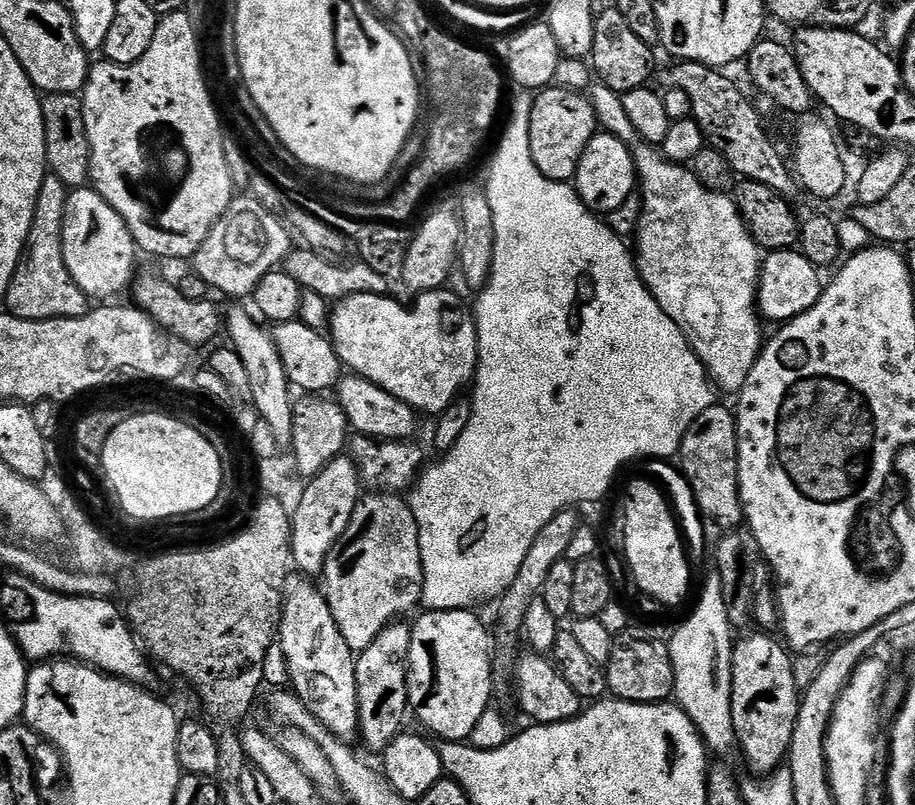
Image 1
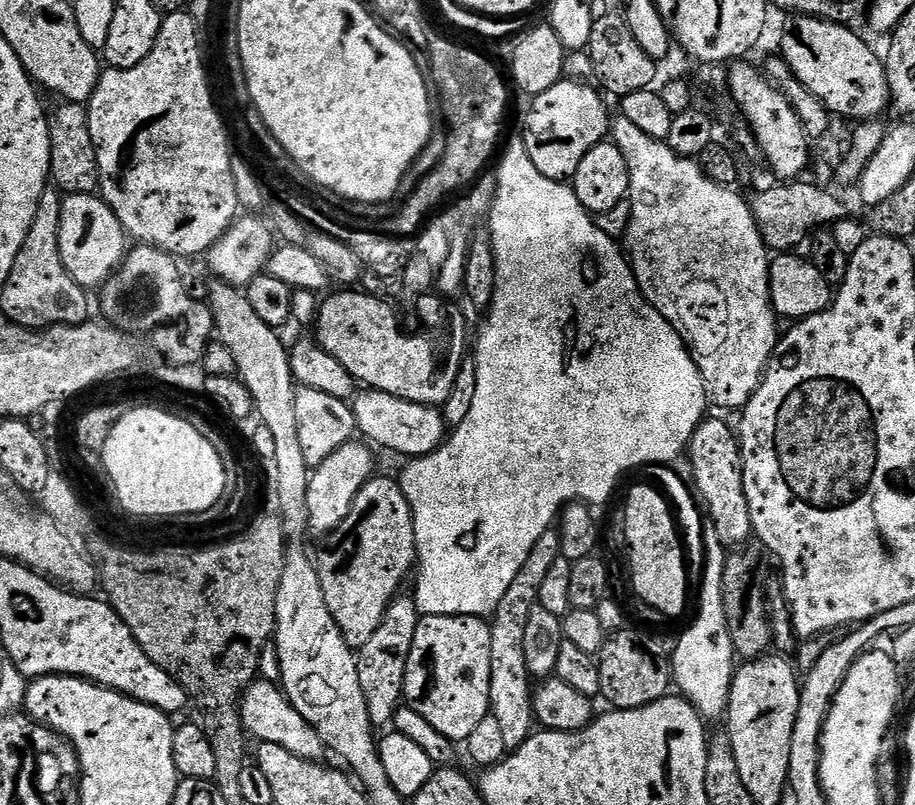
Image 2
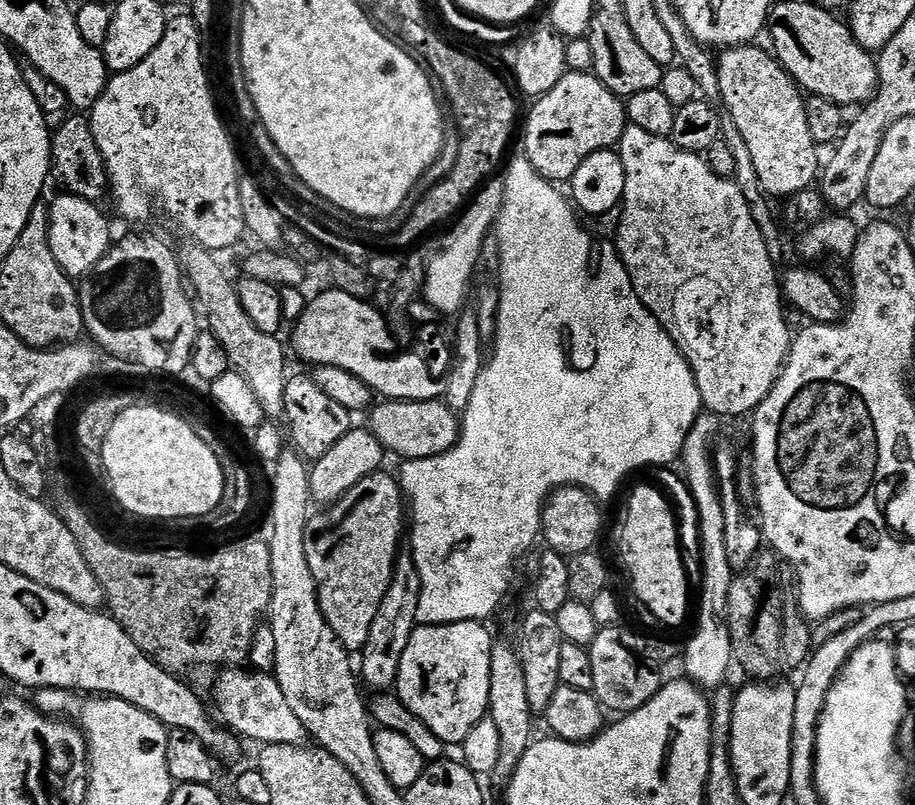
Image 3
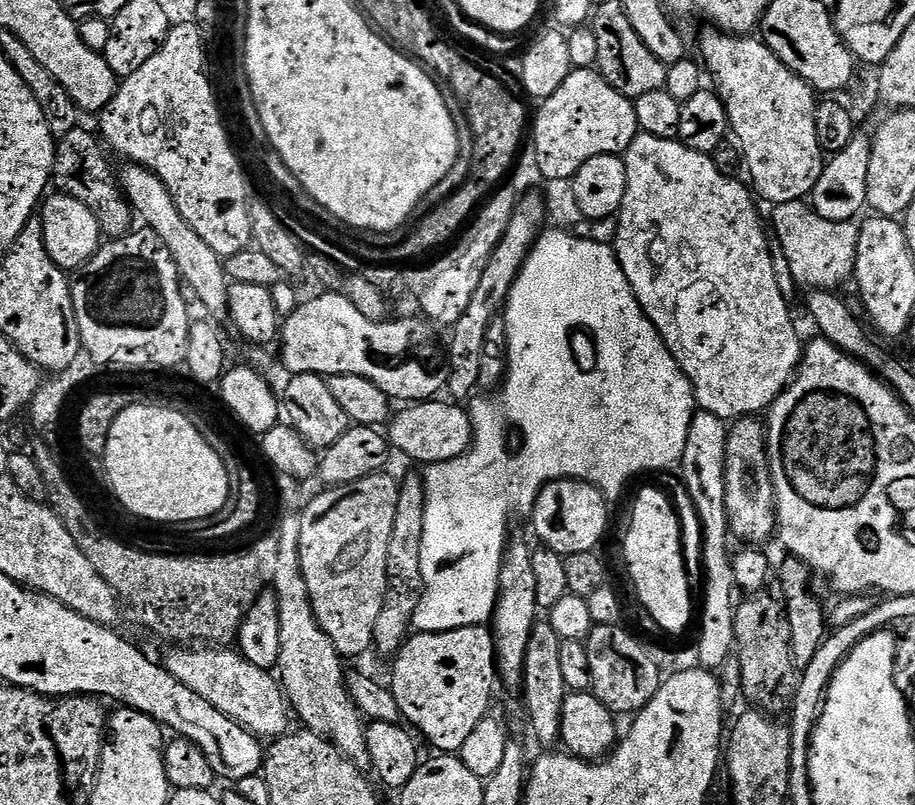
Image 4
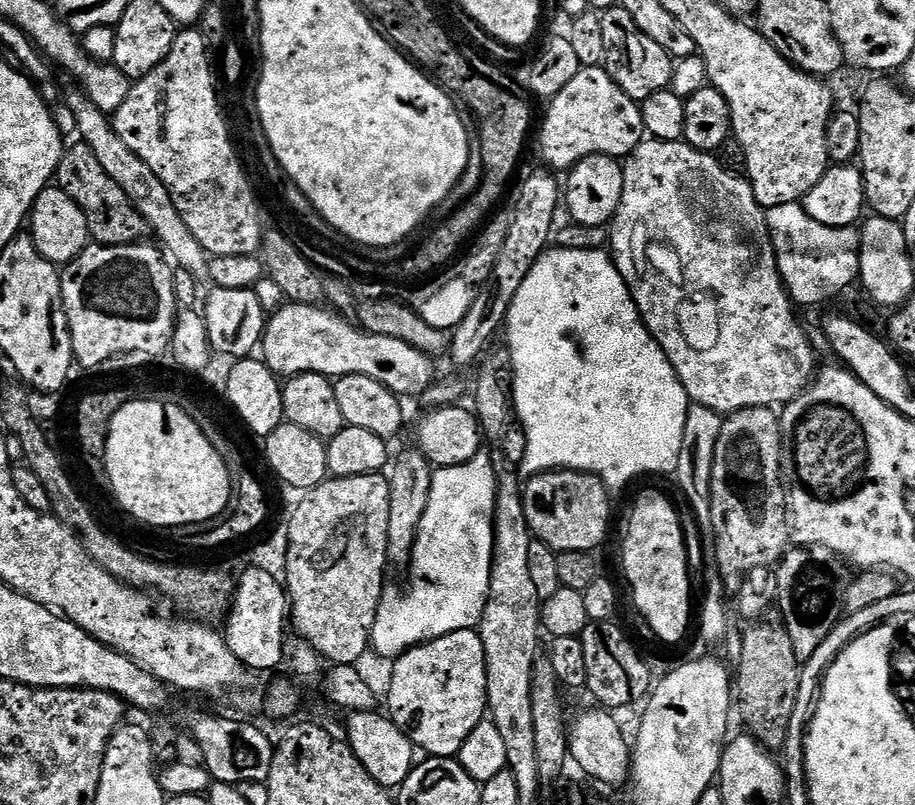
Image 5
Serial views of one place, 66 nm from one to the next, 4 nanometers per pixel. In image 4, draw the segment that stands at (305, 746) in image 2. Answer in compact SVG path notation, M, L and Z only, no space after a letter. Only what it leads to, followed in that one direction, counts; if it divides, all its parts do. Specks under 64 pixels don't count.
M176 646L171 650L173 652L168 657L163 657L164 669L170 674L174 674L174 678L178 678L178 682L182 682L182 686L190 686L190 690L194 690L194 694L202 694L202 698L206 698L206 702L210 702L210 706L214 710L226 714L234 722L241 724L247 732L253 732L255 736L261 738L275 738L283 736L289 731L290 705L279 679L271 671L259 669L239 651L228 652L232 650L224 646Z

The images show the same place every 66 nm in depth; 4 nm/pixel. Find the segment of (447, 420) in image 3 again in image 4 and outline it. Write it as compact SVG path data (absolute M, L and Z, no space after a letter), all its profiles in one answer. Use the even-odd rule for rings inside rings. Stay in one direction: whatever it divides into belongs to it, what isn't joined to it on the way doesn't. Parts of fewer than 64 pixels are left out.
M433 398L413 403L391 417L386 428L386 435L391 447L396 448L404 456L417 460L420 466L437 464L458 458L472 445L472 417L464 412L459 403L447 399ZM448 403L448 404L447 404ZM400 412L400 413L399 413Z

